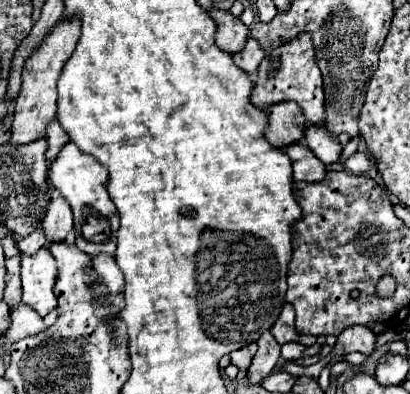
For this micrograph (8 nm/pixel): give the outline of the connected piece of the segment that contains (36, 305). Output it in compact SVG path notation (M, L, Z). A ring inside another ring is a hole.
M40 249L32 257L22 255L22 301L40 317L46 317L56 307L56 295L52 293L54 279L56 261L48 249Z

